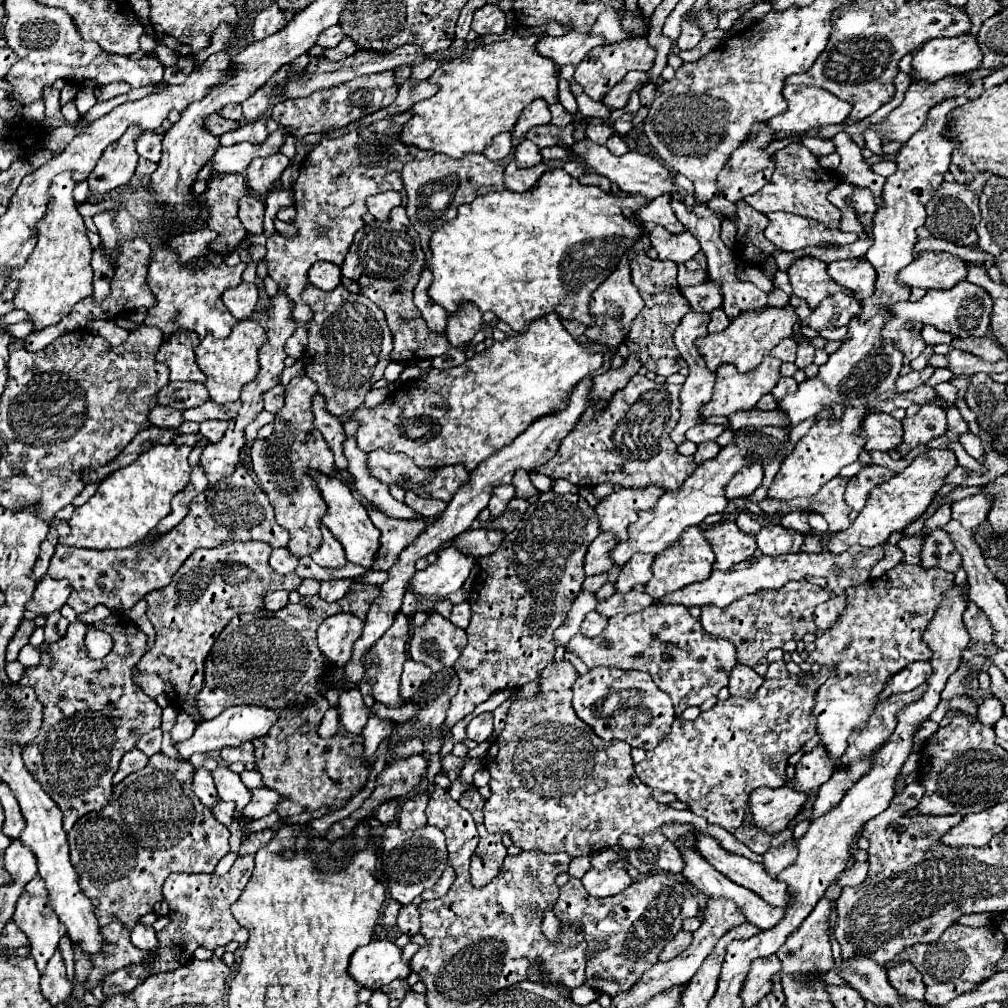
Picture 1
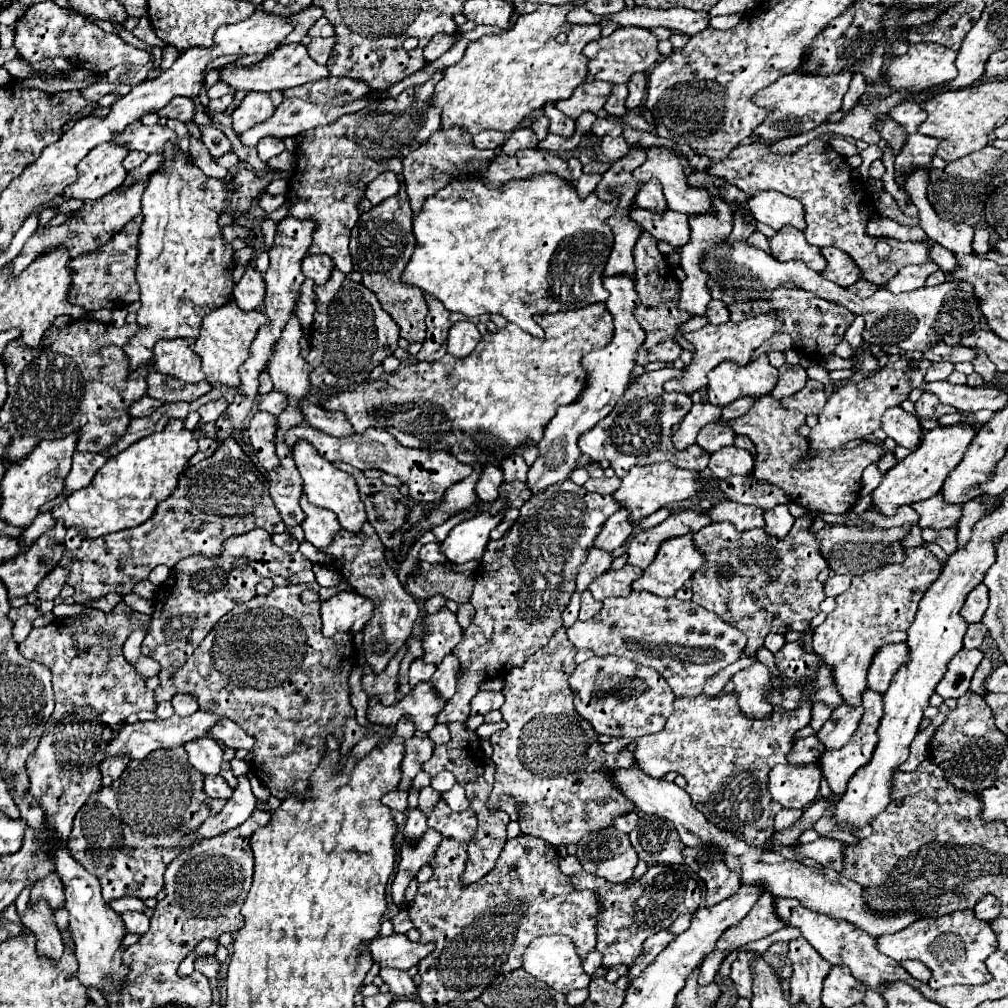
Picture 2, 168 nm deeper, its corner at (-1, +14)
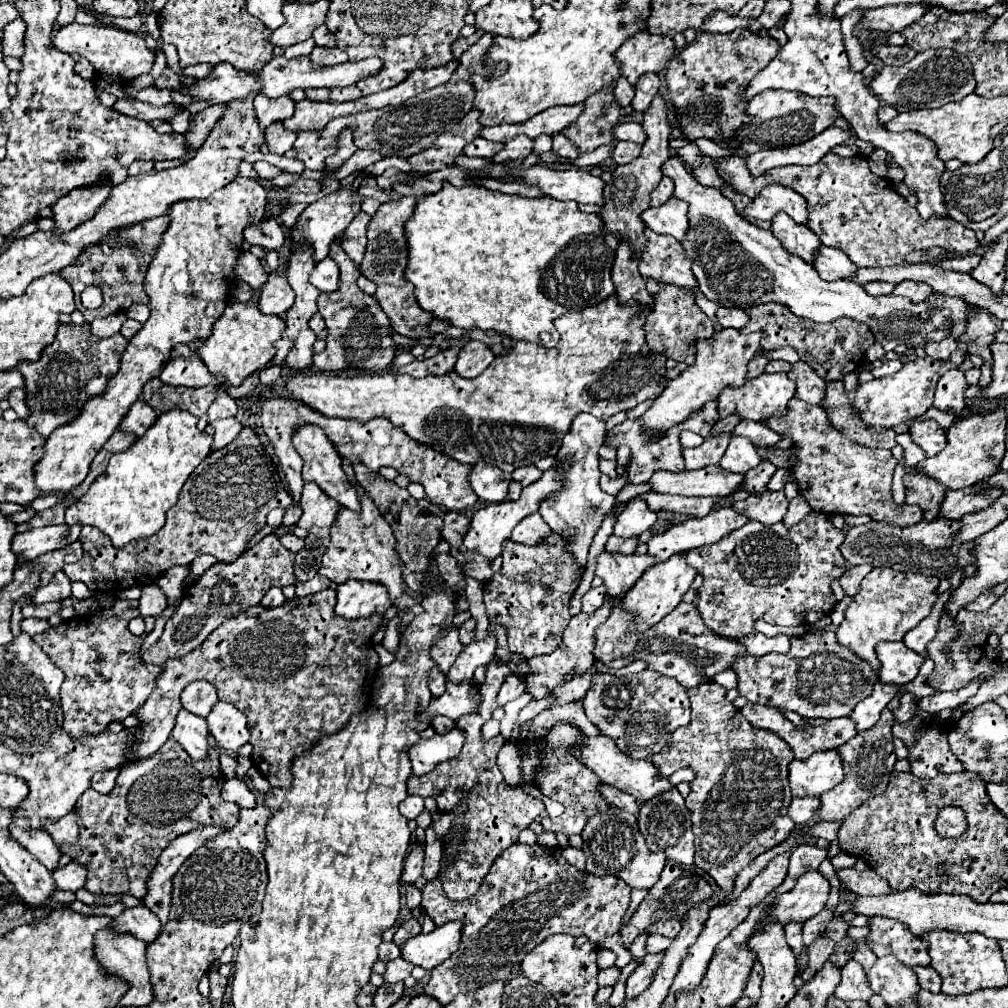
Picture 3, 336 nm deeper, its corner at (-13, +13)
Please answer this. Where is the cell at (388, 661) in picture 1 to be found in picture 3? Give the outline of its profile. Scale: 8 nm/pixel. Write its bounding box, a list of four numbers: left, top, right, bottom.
[317,458,423,630]

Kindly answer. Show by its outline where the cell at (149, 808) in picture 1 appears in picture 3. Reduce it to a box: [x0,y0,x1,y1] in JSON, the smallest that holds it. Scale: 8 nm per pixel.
[63,738,239,900]

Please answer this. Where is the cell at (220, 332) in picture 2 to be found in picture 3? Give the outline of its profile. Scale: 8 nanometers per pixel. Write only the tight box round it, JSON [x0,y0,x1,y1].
[197,302,285,386]

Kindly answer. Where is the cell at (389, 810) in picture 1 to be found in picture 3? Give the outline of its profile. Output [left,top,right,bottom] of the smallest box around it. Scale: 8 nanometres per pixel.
[399,796,425,820]

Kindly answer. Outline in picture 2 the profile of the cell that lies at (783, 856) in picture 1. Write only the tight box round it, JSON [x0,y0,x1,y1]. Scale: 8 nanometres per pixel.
[775,809,801,831]

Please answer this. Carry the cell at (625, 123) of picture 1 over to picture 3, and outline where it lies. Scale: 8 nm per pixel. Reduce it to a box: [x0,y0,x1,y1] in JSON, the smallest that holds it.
[613,76,635,106]

